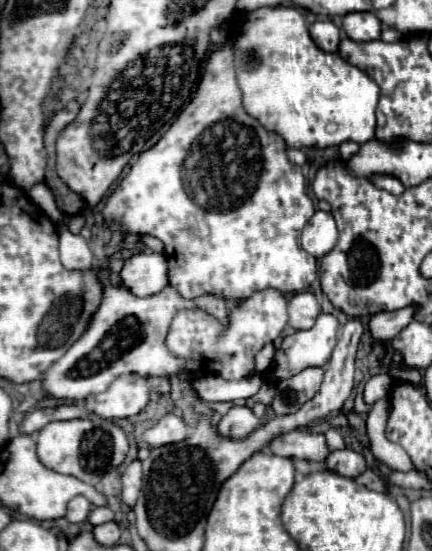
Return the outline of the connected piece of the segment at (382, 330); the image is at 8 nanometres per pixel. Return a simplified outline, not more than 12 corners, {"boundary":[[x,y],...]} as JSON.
{"boundary":[[415,305],[369,319],[373,343],[389,343],[413,321]]}

